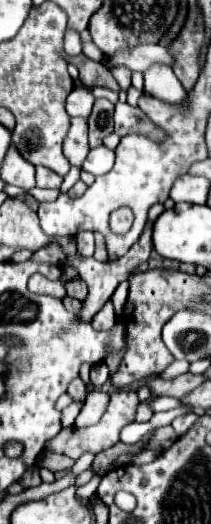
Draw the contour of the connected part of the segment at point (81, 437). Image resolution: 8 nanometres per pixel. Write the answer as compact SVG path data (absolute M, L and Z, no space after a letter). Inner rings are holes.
M117 390L111 394L111 400L109 400L109 406L105 410L105 414L101 416L101 420L93 426L87 426L87 428L63 428L55 438L51 438L47 444L45 444L45 450L49 452L59 452L59 454L65 454L73 460L77 460L85 450L93 452L93 454L99 454L111 446L115 446L119 442L119 434L123 430L125 424L133 422L135 420L135 412L137 412L137 406L139 406L139 398L133 390Z

